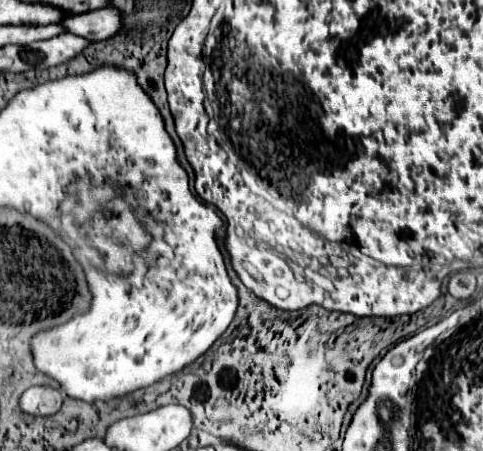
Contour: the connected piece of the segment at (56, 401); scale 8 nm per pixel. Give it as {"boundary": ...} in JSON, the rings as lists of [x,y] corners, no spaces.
{"boundary":[[[31,387],[31,393],[23,393],[21,409],[31,415],[55,415],[63,405],[63,393],[53,387]]]}

